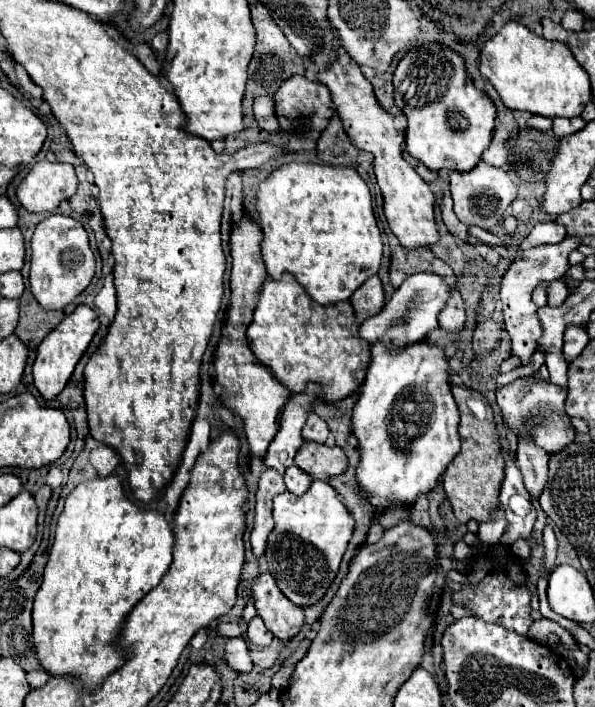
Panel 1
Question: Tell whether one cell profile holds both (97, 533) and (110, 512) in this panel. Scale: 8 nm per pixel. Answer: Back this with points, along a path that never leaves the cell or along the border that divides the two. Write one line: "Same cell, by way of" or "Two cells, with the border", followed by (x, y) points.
Same cell, by way of (100, 519)

